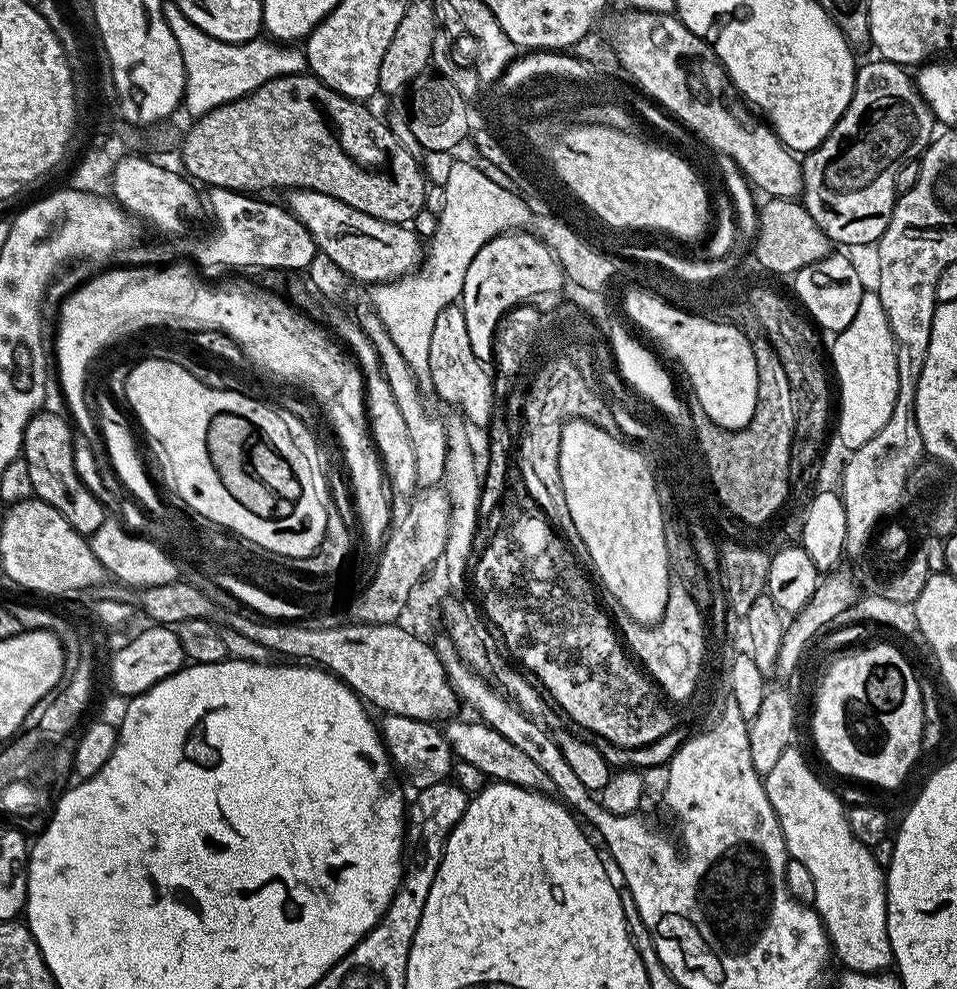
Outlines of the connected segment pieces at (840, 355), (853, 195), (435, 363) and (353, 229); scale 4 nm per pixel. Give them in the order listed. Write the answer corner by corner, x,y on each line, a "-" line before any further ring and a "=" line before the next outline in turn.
865,291
862,302
858,302
858,314
850,321
846,330
835,333
830,348
830,364
834,369
834,380
840,383
840,425
835,425
834,432
840,435
840,440
848,450
862,446
886,426
890,418
890,410
894,410
894,402
898,394
898,358
894,334
890,330
890,322
886,318
886,310
882,310
882,302
875,291
=
883,58
875,59
857,67
856,85
842,118
838,118
825,140
803,157
800,166
804,209
810,214
810,218
814,218
814,222
818,222
818,226
822,226
828,239
836,246
872,246
880,241
886,226
890,226
892,211
898,199
895,178
898,177
900,168
915,161
932,143
932,127
937,127
938,124
930,106
916,89
916,81
910,75
909,69
=
452,303
435,319
434,331
431,333
429,376
433,380
433,393
440,395
448,404
457,408
459,415
473,429
487,429
492,421
492,376
470,350
470,338
466,335
466,314
459,303
=
295,189
289,191
287,196
288,211
294,218
298,218
298,222
302,222
302,226
306,226
306,230
310,230
319,255
330,258
330,262
334,262
334,266
341,268
345,277
351,281
375,286
407,276
419,267
424,248
420,237
411,227
372,218
360,210
355,210
352,206
346,206
346,202
340,202
338,198
332,198
329,194
318,193
312,189

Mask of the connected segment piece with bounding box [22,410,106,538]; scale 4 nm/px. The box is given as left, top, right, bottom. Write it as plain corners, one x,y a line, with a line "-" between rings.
48,411
37,412
24,427
22,457
29,464
30,480
35,495
54,506
54,510
58,510
58,514
62,514
66,522
74,526
74,530
88,538
98,530
98,526
102,526
106,512
100,505
99,498
84,485
84,480
76,469
76,448
72,445
73,425
67,419
64,421
62,417

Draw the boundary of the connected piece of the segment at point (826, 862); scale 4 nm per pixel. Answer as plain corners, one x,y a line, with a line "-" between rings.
793,746
785,750
778,758
774,770
763,777
764,789
770,798
770,806
778,814
782,826
784,841
791,859
802,862
814,878
814,907
828,932
828,943
831,951
844,963
849,972
883,972
893,963
892,947
888,937
888,890
886,887
885,869
874,862
872,850
850,830
850,822
843,804
814,773
808,769
804,756

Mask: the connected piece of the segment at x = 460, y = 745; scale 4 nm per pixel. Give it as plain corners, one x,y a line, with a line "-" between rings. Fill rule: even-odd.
449,719
443,727
444,736
453,750
453,755
459,760
482,770
493,781
520,785
523,788
545,794
555,793
556,787
547,773
539,768
531,758
527,757
518,746
511,745
502,734
486,726
479,720

